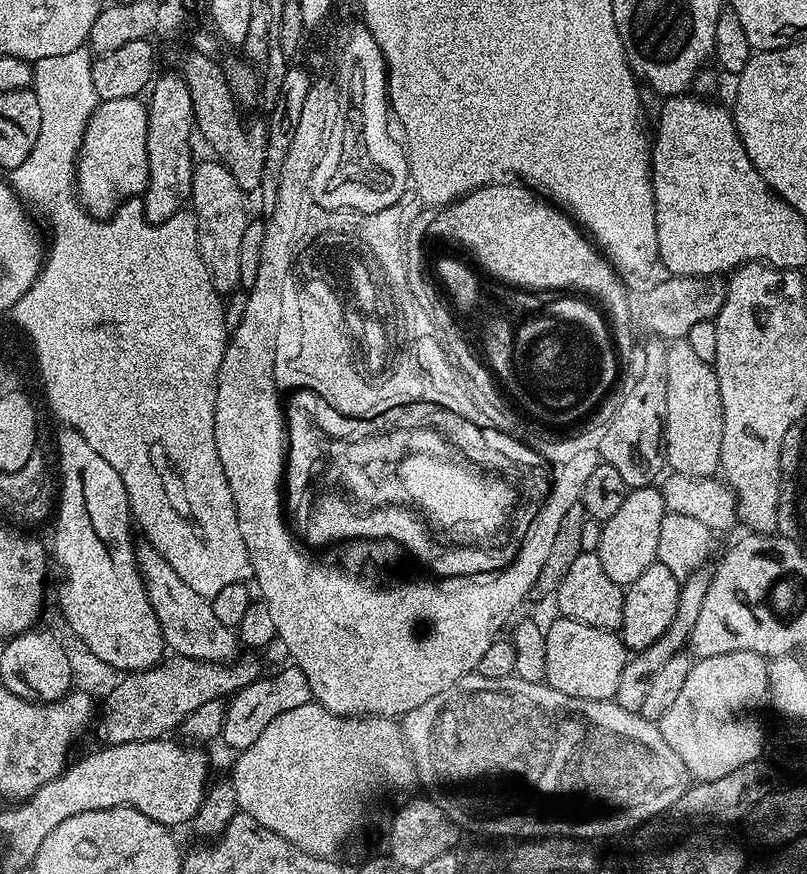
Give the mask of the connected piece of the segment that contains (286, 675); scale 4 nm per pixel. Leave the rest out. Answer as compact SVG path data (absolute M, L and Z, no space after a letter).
M295 666L287 667L282 669L277 676L265 675L250 686L238 690L227 701L228 709L224 719L222 740L223 743L226 742L230 747L236 748L237 753L247 750L259 738L262 730L266 730L266 726L270 726L270 722L278 718L278 714L286 714L286 710L294 710L297 706L313 703L310 681L306 678L304 671Z

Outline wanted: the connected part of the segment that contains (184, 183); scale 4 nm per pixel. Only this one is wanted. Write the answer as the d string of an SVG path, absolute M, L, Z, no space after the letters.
M173 72L173 74L166 74L163 76L159 75L153 86L151 87L150 93L152 92L150 98L148 97L147 110L148 110L148 122L147 122L147 164L148 164L148 177L146 180L145 188L142 192L142 202L143 202L143 210L144 216L148 221L152 224L161 224L162 222L166 222L166 219L172 218L174 216L179 215L183 211L183 204L186 204L187 201L191 199L192 188L193 188L193 170L196 165L195 158L192 158L192 136L194 140L194 135L196 132L195 127L195 115L193 112L193 98L192 92L189 90L188 84L185 82L184 78L180 76L179 73Z

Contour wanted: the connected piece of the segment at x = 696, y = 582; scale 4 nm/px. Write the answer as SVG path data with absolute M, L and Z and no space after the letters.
M699 572L683 581L680 586L680 598L678 600L677 613L674 614L674 621L670 624L670 627L663 634L662 638L658 638L657 642L651 644L650 647L646 647L641 652L637 652L631 655L628 659L626 666L622 670L622 677L618 680L618 689L615 690L613 699L616 704L624 710L628 710L631 713L640 712L643 701L646 699L647 687L650 678L658 672L659 667L663 667L674 654L683 651L691 639L692 630L697 624L698 613L702 608L702 602L706 598L706 590L712 576Z

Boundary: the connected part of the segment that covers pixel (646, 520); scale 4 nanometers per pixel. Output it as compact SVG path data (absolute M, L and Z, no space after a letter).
M656 486L633 488L626 502L614 513L614 518L603 521L600 541L596 547L596 557L602 562L602 570L614 578L614 582L627 586L634 582L650 565L657 563L658 534L662 531L662 520L666 509L663 494Z

